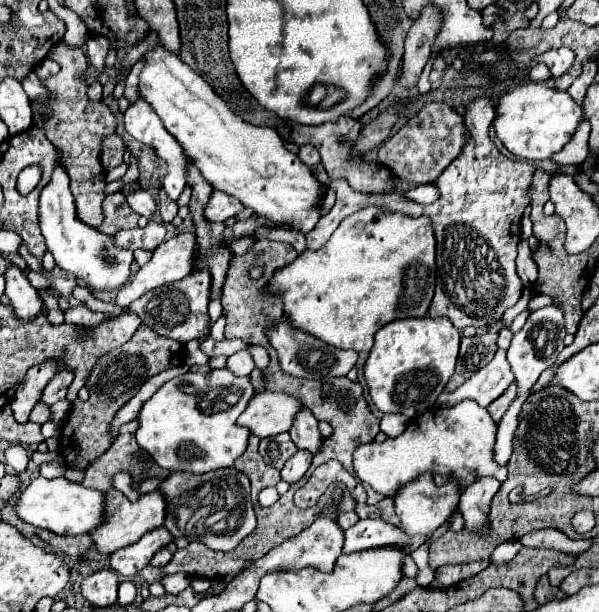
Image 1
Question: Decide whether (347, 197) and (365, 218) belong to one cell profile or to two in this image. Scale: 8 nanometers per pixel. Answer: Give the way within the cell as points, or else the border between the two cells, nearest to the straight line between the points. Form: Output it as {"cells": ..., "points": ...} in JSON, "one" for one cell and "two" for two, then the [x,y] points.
{"cells":"two","points":[[330,238],[332,233],[338,228],[338,225],[348,215],[352,215],[352,213],[367,206],[381,207],[382,209],[404,213],[405,215]]}

